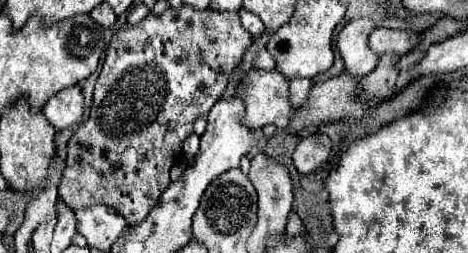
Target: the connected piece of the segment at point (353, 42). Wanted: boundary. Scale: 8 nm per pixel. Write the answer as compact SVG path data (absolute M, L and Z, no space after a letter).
M361 17L361 19L349 21L341 29L341 33L337 37L337 49L343 57L347 73L351 73L355 77L361 77L361 75L367 75L369 71L373 71L373 67L377 67L379 55L375 55L367 47L369 33L375 27L377 25L369 17Z

